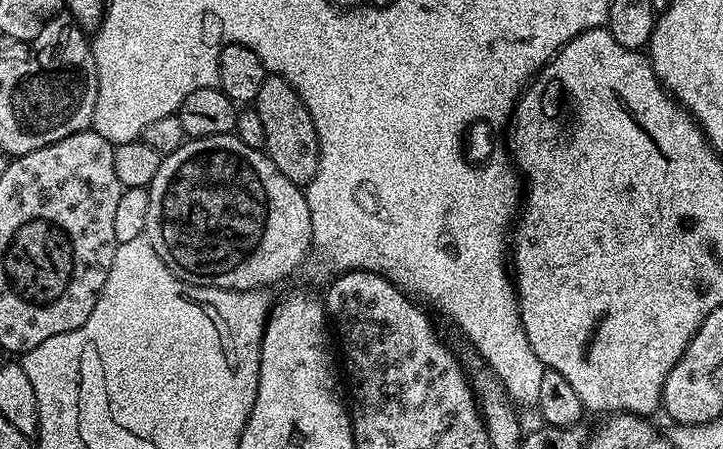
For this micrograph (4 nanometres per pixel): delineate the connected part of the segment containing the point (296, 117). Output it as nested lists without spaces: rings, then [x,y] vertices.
[[[270,74],[262,82],[262,90],[258,90],[258,98],[254,102],[258,118],[262,118],[262,127],[266,130],[266,142],[263,151],[268,153],[274,166],[290,178],[290,182],[306,186],[314,178],[318,170],[318,134],[314,130],[314,118],[310,118],[310,110],[306,110],[306,102],[298,98],[294,86],[280,76]]]

